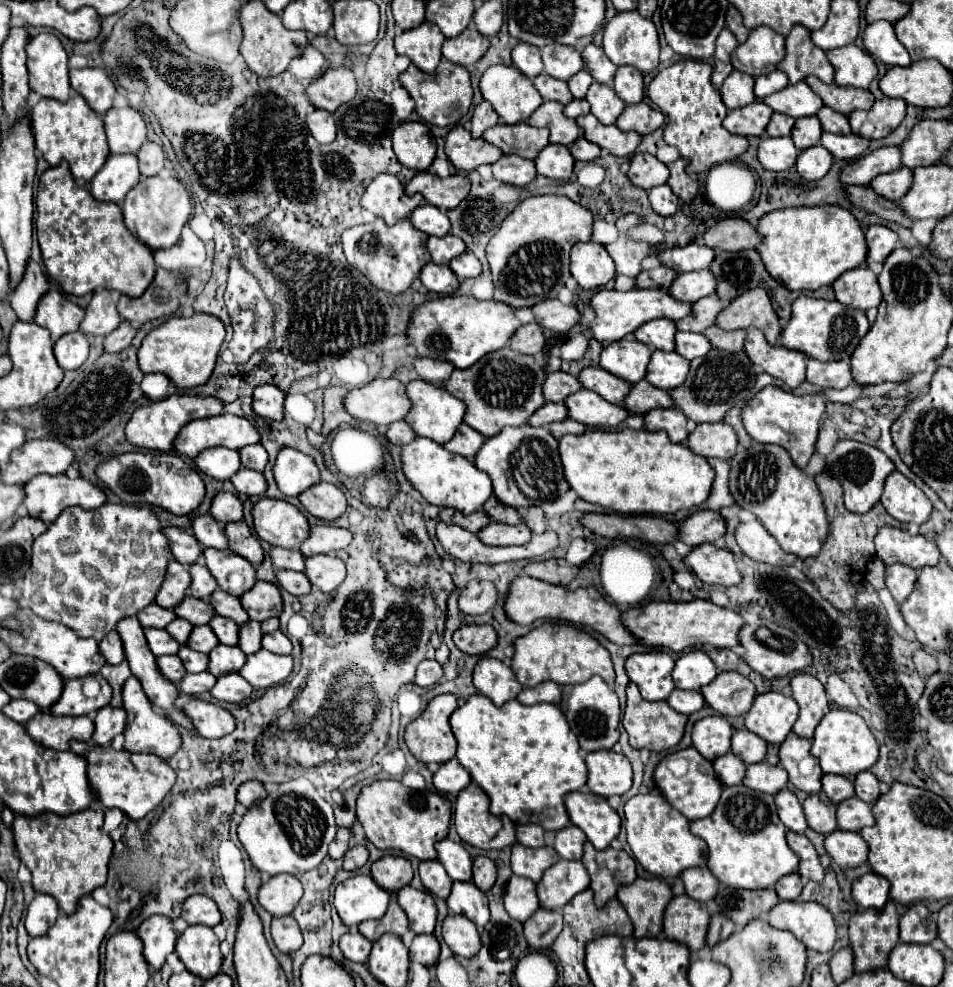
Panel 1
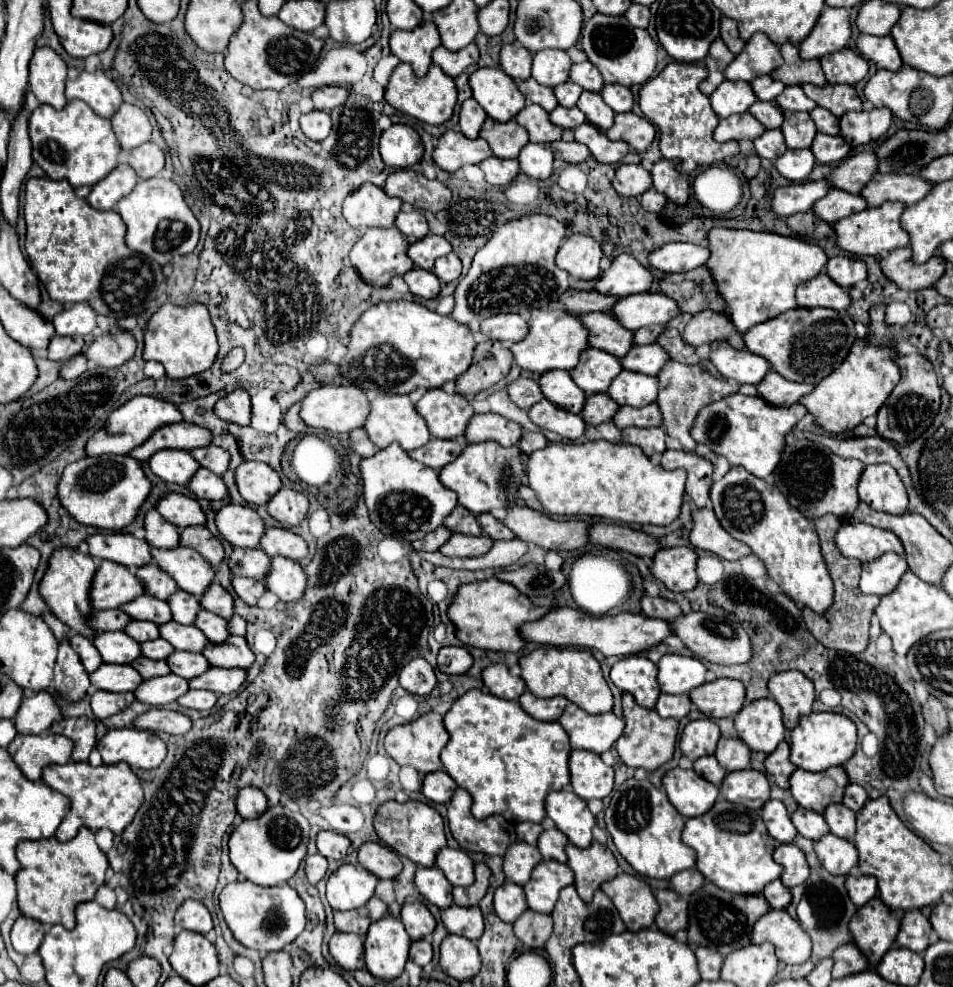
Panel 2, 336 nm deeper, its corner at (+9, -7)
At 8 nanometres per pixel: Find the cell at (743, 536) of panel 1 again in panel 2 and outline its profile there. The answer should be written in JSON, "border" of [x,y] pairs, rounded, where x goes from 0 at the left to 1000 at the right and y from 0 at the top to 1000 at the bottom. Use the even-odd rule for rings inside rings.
{"border":[[[747,516],[726,518],[726,528],[728,528],[728,534],[724,538],[724,550],[730,556],[745,558],[756,566],[764,566],[764,568],[774,568],[776,564],[783,564],[789,560],[783,552],[774,550],[758,536]]]}

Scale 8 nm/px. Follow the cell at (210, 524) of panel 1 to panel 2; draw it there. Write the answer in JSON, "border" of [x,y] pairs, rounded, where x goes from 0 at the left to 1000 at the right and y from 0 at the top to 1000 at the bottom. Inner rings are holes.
{"border":[[[164,516],[153,518],[151,538],[153,538],[153,548],[166,556],[180,556],[187,552],[187,546],[189,546],[187,534],[170,526],[170,522]]]}

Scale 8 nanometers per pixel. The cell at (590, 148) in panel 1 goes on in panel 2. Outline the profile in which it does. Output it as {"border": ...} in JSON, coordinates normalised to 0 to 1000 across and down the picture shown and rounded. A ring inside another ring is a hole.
{"border":[[[581,143],[581,145],[577,145],[577,149],[581,153],[581,159],[592,165],[611,165],[619,157],[617,149],[611,145],[604,145],[604,143],[600,143],[600,145]]]}

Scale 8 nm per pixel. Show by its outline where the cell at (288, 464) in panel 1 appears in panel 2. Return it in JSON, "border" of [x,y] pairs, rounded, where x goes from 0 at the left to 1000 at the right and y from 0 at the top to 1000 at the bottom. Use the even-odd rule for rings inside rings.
{"border":[[[256,467],[246,477],[246,485],[252,502],[262,512],[279,512],[281,506],[296,493],[292,479],[273,467]]]}

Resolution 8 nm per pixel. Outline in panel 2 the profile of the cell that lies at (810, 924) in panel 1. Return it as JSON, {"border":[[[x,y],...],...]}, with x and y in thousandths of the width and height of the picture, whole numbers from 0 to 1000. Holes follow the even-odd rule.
{"border":[[[808,921],[789,943],[789,955],[810,955],[814,970],[823,978],[839,978],[850,972],[852,955],[839,935],[827,927],[825,921]]]}

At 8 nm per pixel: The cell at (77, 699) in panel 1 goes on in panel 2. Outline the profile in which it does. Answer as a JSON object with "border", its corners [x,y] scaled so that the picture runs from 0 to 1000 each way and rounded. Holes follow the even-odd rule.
{"border":[[[40,700],[36,706],[23,710],[21,720],[15,726],[19,743],[46,743],[63,726],[63,718],[48,700]]]}

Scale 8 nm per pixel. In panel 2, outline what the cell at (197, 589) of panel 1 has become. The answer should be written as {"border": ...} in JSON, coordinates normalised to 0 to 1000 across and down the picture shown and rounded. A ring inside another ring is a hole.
{"border":[[[159,570],[143,576],[143,583],[145,589],[149,589],[149,593],[153,595],[153,601],[170,609],[174,609],[187,597],[183,587],[178,587],[178,583],[174,583],[166,572]]]}

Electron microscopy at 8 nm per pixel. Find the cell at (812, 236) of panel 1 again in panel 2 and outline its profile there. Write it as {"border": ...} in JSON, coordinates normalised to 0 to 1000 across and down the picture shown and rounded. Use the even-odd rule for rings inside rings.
{"border":[[[749,230],[743,234],[741,242],[745,260],[739,271],[749,279],[753,297],[762,307],[760,317],[770,327],[774,337],[781,337],[795,327],[833,313],[835,291],[863,277],[869,264],[867,256],[858,248],[814,236]]]}

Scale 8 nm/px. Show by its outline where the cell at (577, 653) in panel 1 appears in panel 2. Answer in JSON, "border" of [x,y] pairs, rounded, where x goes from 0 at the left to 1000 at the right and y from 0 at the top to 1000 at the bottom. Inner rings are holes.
{"border":[[[565,656],[558,662],[546,666],[546,676],[548,676],[548,688],[552,690],[554,700],[558,700],[565,706],[590,704],[621,724],[642,720],[640,696],[630,680],[630,672],[621,666],[619,660]]]}

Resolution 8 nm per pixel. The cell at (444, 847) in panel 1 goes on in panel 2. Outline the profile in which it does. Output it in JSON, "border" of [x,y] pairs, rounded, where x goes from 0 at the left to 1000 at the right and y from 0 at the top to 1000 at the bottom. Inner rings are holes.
{"border":[[[466,858],[458,868],[458,876],[474,897],[493,899],[493,895],[497,895],[497,872],[485,860]]]}

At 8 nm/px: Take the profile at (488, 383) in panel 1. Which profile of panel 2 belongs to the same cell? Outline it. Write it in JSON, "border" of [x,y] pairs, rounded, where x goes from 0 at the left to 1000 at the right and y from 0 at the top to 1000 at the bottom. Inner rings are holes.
{"border":[[[464,394],[447,396],[434,412],[445,422],[451,441],[458,445],[485,443],[493,422],[497,420],[489,402],[481,398],[466,398]]]}

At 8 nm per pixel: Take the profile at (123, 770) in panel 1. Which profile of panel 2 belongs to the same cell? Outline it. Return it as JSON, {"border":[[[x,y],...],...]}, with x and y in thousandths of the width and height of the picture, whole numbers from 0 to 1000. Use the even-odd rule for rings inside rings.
{"border":[[[73,771],[69,775],[50,775],[46,779],[44,791],[50,797],[55,797],[57,801],[63,801],[65,805],[69,805],[73,810],[73,824],[65,830],[65,834],[59,842],[61,852],[76,850],[84,838],[92,838],[97,842],[115,840],[120,846],[126,846],[130,842],[130,838],[141,830],[141,826],[151,810],[147,791],[139,783],[134,773],[94,777],[92,773]]]}

